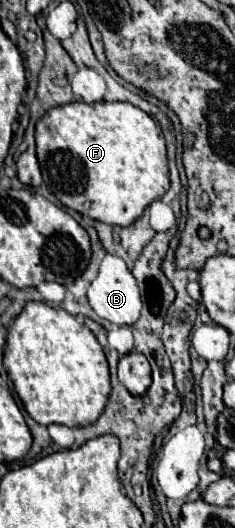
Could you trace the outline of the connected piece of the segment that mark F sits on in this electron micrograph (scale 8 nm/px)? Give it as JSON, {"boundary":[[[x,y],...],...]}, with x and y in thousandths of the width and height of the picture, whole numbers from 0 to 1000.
{"boundary":[[[294,193],[217,205],[149,239],[157,299],[183,326],[183,345],[217,367],[277,390],[353,409],[489,428],[566,424],[609,398],[677,379],[723,356],[719,318],[694,246],[600,205],[549,193]]]}

